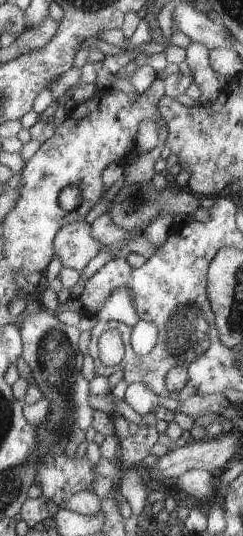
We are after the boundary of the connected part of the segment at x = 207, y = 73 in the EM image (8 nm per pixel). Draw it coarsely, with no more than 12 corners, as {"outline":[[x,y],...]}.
{"outline":[[191,42],[185,61],[202,94],[202,106],[210,105],[225,86],[210,63],[210,48]]}

